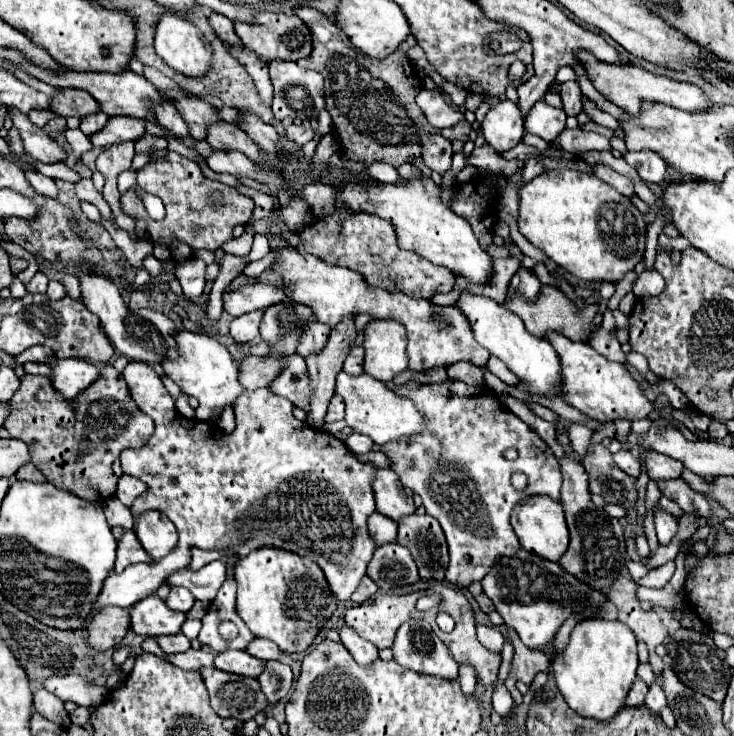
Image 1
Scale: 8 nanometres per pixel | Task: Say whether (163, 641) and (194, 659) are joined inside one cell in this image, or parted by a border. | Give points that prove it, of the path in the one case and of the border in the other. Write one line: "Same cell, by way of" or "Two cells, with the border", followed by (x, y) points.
Two cells, with the border (168, 656), (170, 654), (179, 654), (187, 652), (188, 650), (190, 650), (191, 647)

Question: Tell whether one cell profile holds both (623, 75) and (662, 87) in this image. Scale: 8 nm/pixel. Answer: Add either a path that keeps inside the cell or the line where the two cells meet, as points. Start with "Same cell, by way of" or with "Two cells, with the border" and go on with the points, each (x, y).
Same cell, by way of (643, 84)

